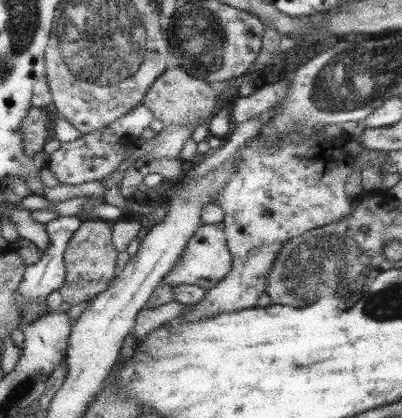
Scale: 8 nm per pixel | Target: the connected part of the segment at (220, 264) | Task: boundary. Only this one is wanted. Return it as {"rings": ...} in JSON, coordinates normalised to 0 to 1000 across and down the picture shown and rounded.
{"rings":[[[555,531],[505,536],[480,567],[470,572],[458,610],[450,612],[448,632],[433,636],[413,656],[405,682],[490,682],[515,694],[557,670],[582,636],[580,605],[570,600],[565,560],[557,548]]]}

